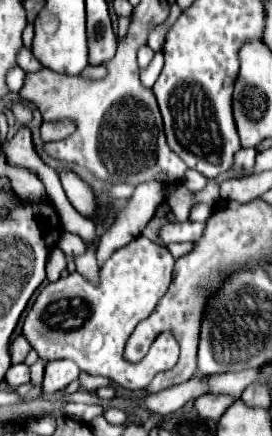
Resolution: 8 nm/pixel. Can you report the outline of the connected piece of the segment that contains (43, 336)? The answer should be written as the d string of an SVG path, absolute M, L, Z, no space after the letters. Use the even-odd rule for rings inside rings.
M139 235L109 257L109 261L101 267L101 283L97 287L87 283L87 279L83 279L79 273L71 273L69 277L63 277L55 283L47 283L43 287L43 291L37 295L31 311L27 313L27 317L23 321L23 335L27 337L27 341L31 343L31 347L39 353L39 357L43 361L71 359L79 365L81 371L85 371L89 375L103 375L123 389L141 391L157 373L169 371L171 367L175 367L175 363L179 359L179 343L171 333L161 333L153 341L149 353L139 363L129 363L123 359L125 341L129 339L129 335L133 333L137 323L147 319L153 313L161 295L167 291L167 287L171 283L173 263L175 263L175 259L167 251L167 247L157 245L157 243L149 241L147 237Z

